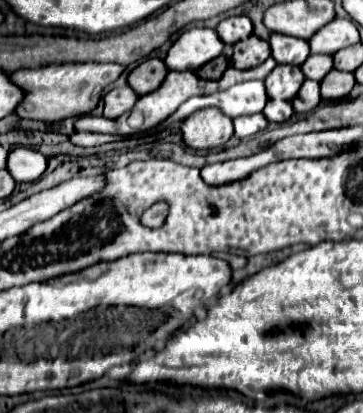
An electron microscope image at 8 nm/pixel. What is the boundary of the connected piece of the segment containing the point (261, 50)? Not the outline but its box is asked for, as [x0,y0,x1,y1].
[232,35,270,69]

